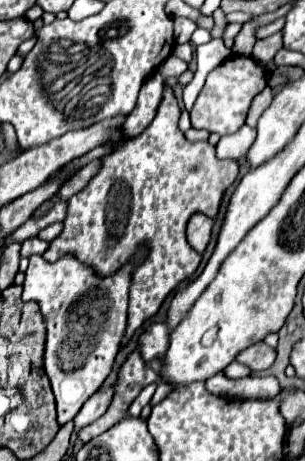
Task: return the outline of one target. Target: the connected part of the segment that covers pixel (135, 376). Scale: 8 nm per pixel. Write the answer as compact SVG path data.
M134 350L126 362L120 366L118 372L118 380L114 384L114 396L110 402L110 408L90 426L82 428L78 432L82 442L88 442L90 438L96 438L98 434L102 434L106 428L114 426L114 422L118 422L118 418L126 416L126 410L130 406L130 402L140 394L140 390L144 386L148 386L150 382L158 380L158 372L154 372L138 354L138 350Z

